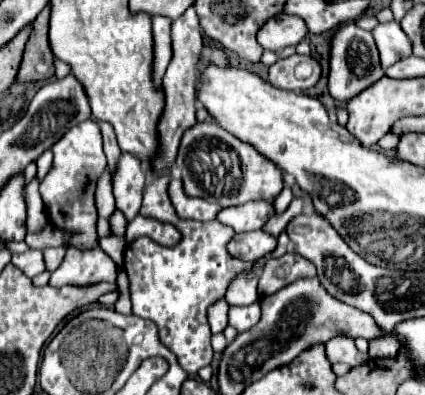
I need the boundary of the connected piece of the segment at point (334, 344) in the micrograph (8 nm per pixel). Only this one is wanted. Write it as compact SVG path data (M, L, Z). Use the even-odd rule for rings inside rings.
M336 335L332 337L328 343L326 343L326 353L328 353L328 359L330 363L338 363L338 361L344 361L348 365L360 365L368 359L368 355L360 353L354 345L354 339L348 337L348 335Z

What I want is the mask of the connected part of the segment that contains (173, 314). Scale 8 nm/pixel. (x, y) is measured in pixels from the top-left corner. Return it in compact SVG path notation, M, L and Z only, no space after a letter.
M156 177L146 185L139 213L176 225L182 233L182 241L174 247L162 247L148 237L138 237L126 245L124 269L130 277L132 313L154 321L160 341L178 357L180 367L188 375L196 375L198 369L212 361L206 309L216 297L224 297L230 279L236 273L250 269L252 263L228 255L226 243L234 235L232 227L222 225L220 221L179 219L168 199L168 181L170 177Z

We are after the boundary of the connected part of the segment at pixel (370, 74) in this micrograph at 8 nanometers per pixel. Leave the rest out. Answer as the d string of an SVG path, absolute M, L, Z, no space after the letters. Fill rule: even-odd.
M344 23L332 31L330 37L330 73L328 89L336 101L348 101L356 93L364 91L368 85L378 81L384 75L378 59L378 49L370 31L356 27L354 23Z

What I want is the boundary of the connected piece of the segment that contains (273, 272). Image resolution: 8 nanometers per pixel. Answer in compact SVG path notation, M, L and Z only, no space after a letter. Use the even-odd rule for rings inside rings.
M286 253L278 259L268 259L260 275L258 293L274 293L276 289L282 289L284 285L302 277L316 277L316 267L308 259L296 253Z

